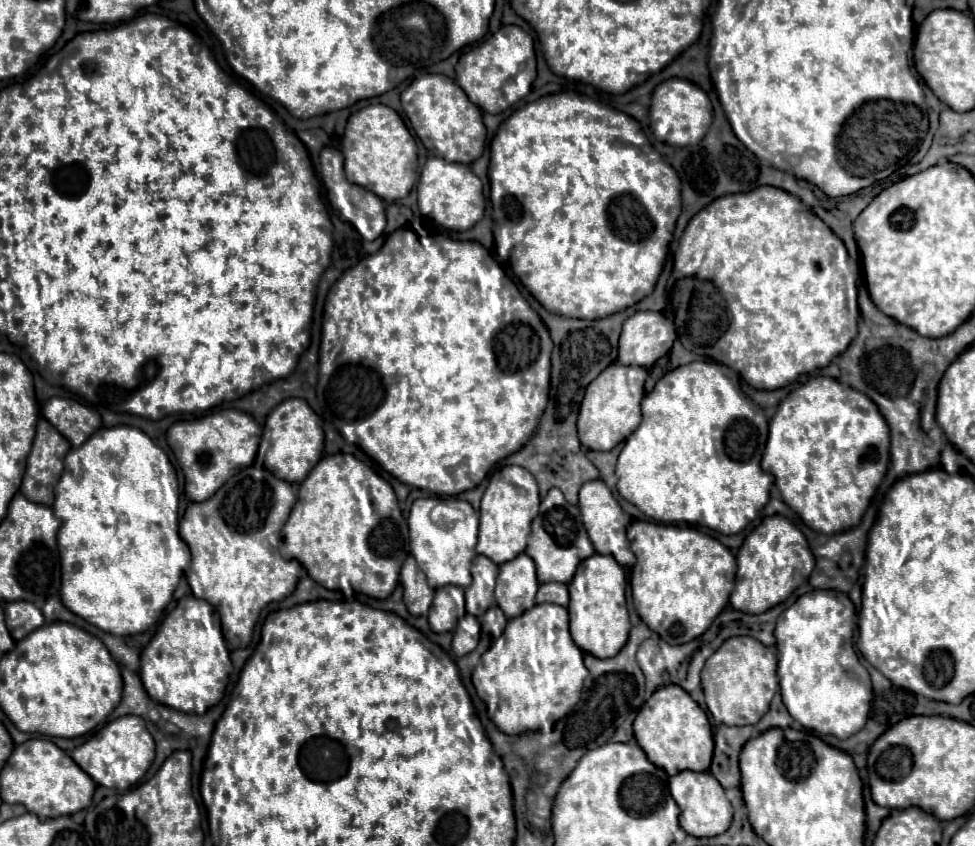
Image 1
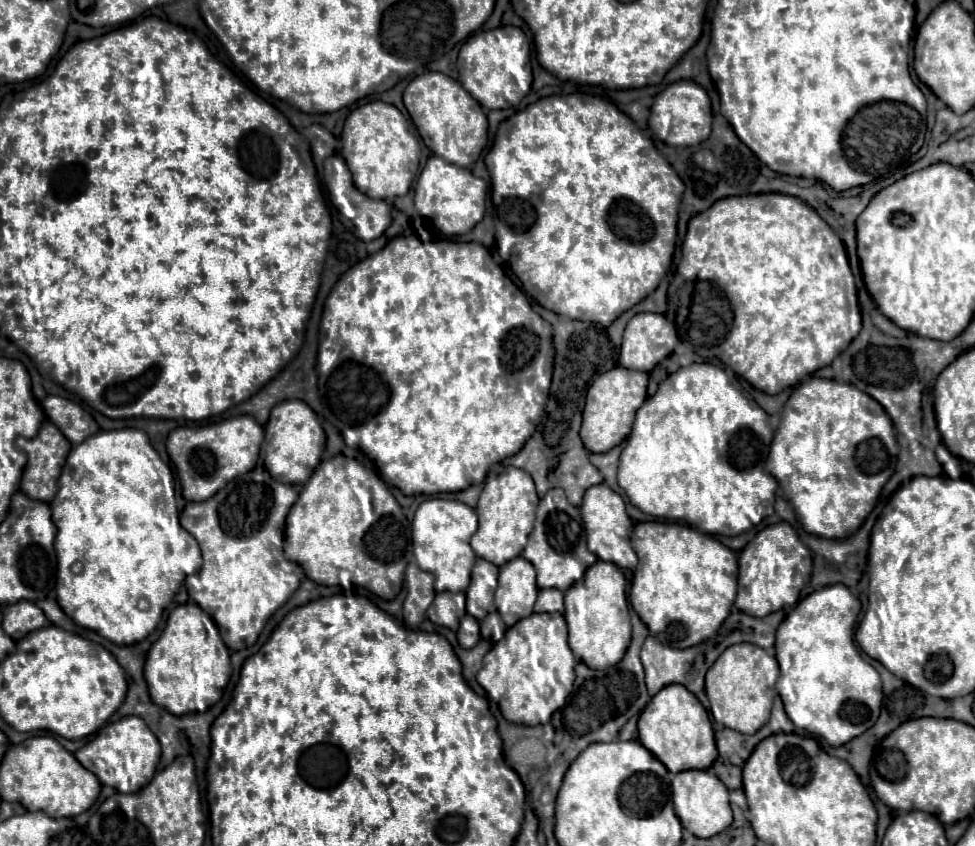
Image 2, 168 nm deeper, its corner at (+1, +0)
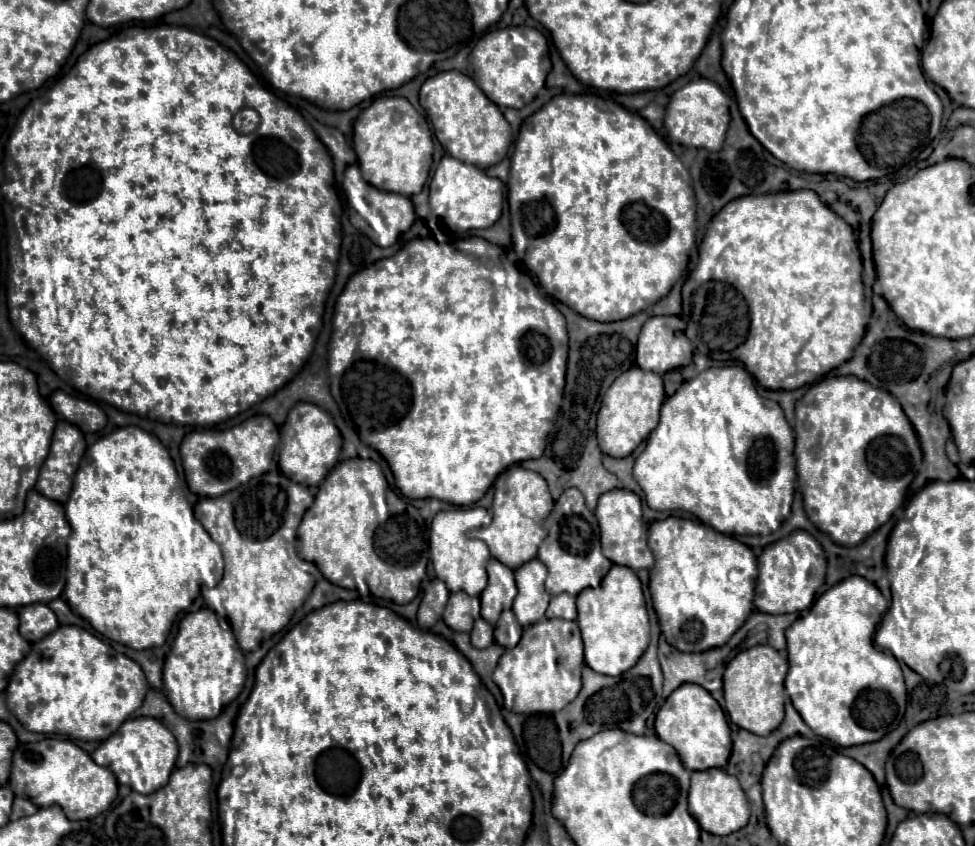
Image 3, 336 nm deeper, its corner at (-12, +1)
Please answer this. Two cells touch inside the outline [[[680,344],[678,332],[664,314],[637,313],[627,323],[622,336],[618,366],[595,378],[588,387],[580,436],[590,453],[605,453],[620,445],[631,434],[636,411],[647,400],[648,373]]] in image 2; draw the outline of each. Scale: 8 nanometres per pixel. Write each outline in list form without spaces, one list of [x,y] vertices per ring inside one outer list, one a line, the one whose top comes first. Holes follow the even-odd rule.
[[[637,313],[624,329],[618,364],[627,369],[645,371],[648,374],[656,365],[662,364],[668,355],[676,351],[677,343],[680,344],[676,327],[664,314]]]
[[[620,365],[595,378],[588,387],[580,436],[590,453],[605,453],[620,445],[631,434],[636,411],[647,400],[648,374],[645,371],[627,369]]]

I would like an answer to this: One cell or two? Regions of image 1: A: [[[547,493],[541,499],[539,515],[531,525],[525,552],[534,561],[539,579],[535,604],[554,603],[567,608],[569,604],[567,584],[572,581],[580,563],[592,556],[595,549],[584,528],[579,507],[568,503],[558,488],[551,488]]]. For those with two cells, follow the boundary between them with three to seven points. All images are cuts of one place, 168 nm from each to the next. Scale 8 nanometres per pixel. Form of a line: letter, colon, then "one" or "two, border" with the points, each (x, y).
A: two, border (539, 584), (550, 581), (564, 582), (566, 584)

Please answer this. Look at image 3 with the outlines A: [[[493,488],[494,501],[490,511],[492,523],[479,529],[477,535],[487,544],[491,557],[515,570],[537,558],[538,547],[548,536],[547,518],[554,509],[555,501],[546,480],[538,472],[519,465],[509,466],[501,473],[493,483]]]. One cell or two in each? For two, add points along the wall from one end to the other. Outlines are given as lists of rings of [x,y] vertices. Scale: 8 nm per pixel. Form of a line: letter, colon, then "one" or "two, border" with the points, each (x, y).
A: one

